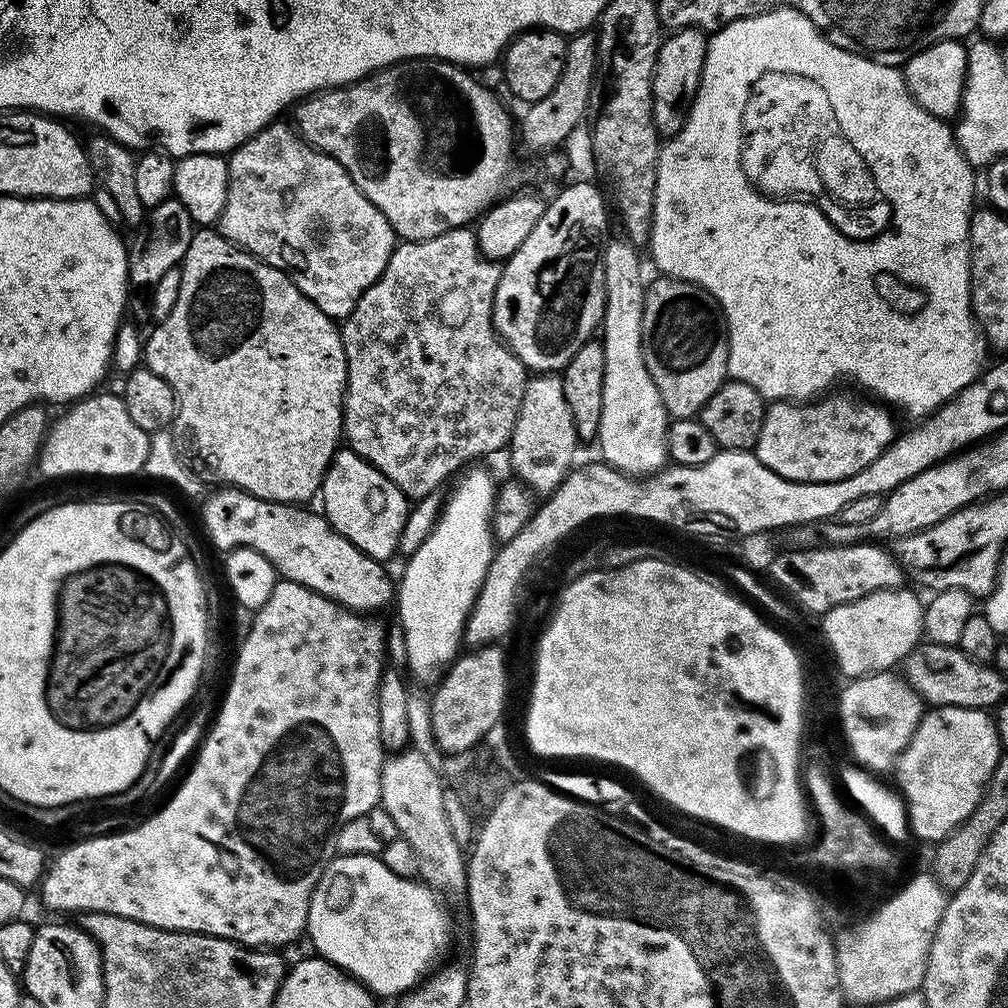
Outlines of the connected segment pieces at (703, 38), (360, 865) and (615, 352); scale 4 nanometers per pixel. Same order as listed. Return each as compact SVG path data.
M678 28L663 37L652 71L652 113L661 137L676 136L686 122L702 78L709 37L699 28Z
M337 854L324 869L310 898L306 936L312 939L323 959L360 981L373 997L398 998L411 991L431 971L430 964L448 944L448 916L439 899L437 891L419 879L398 878L398 874L386 870L380 856Z
M617 234L604 245L604 318L602 343L606 370L602 374L602 418L600 452L603 463L611 464L630 476L647 478L669 463L668 425L670 417L662 406L662 394L646 370L642 354L642 310L644 309L644 268L640 265L641 249L627 236Z

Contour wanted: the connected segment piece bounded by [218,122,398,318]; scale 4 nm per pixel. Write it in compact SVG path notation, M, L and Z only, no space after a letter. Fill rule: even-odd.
M273 122L267 128L263 128L262 131L255 132L247 142L232 149L227 157L228 189L226 190L226 206L222 210L218 221L218 231L231 244L243 248L251 256L257 256L263 264L269 264L278 270L282 270L295 282L298 290L302 290L302 294L306 294L310 298L310 302L314 302L314 306L318 306L318 310L322 310L327 316L333 318L349 316L356 309L356 304L362 298L365 290L370 286L374 286L374 282L380 277L382 270L386 270L386 262L392 257L392 249L398 243L397 234L390 226L387 218L372 205L370 198L366 198L366 194L362 194L360 187L352 181L348 171L335 158L327 156L320 149L307 144L295 127L288 125L287 128L286 125L280 123Z

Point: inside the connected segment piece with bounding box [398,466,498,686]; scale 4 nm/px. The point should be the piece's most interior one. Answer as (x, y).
(441, 581)

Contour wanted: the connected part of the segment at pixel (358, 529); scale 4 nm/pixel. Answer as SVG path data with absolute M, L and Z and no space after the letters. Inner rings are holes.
M341 447L324 476L323 496L322 512L334 531L345 536L350 543L358 546L358 550L362 550L375 560L388 562L392 555L397 555L402 538L402 526L406 526L410 501L407 496L402 494L402 490L398 490L398 486L394 486L394 482L390 482L390 478L386 478L377 468L370 466L370 462L363 460L351 448Z

